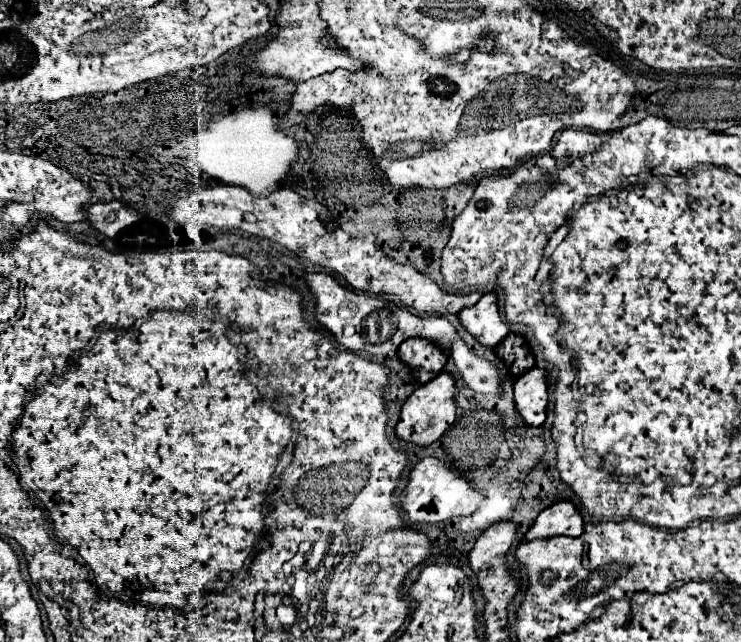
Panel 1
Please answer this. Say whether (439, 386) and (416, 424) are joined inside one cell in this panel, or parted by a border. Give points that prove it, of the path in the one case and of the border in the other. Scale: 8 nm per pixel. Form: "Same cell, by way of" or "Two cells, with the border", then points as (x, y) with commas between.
Same cell, by way of (418, 414)

